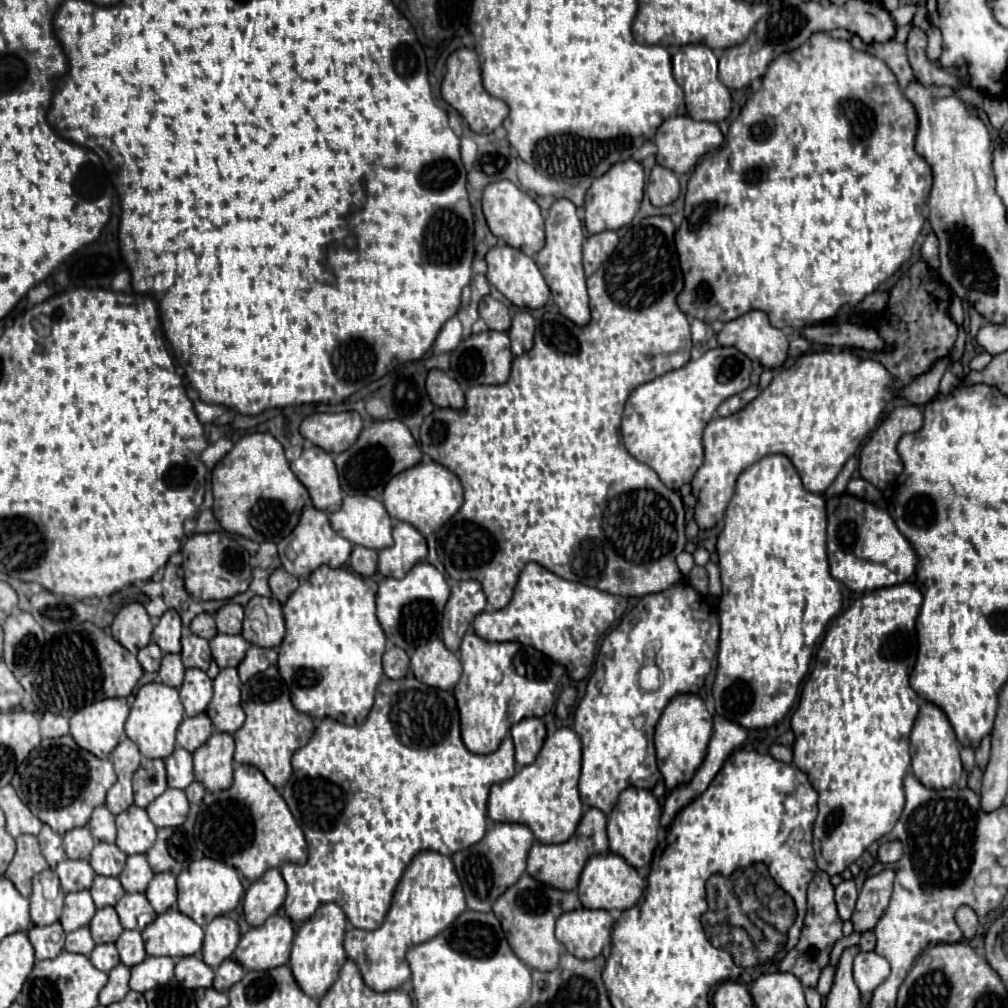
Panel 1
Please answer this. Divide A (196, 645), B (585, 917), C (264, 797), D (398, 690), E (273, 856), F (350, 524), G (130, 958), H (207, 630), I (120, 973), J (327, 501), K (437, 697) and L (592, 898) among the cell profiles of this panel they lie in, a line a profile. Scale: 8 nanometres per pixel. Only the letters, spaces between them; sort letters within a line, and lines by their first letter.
A
B
C E
D K
F
G
H
I
J
L

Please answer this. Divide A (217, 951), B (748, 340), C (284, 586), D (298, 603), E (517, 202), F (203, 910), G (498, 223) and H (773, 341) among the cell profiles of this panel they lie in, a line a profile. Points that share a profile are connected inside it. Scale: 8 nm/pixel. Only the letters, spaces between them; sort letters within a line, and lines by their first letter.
A
B H
C
D
E G
F

